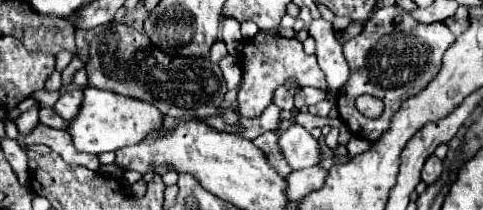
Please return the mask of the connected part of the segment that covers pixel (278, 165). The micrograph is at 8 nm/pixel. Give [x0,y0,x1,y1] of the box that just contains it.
[253,131,293,177]

